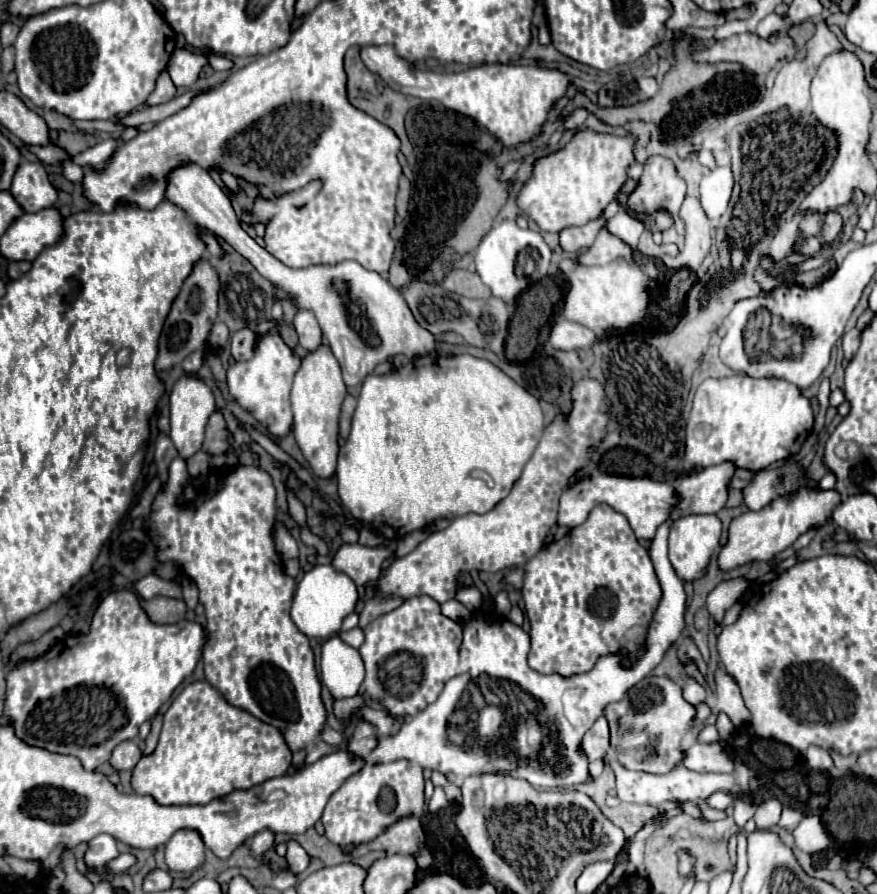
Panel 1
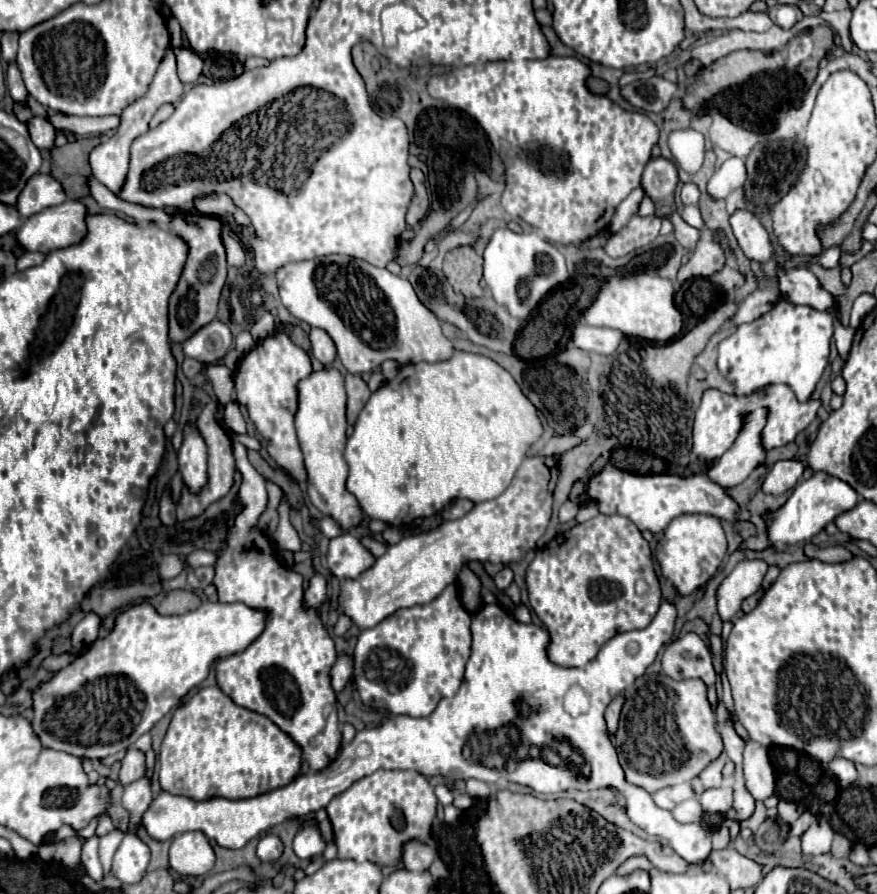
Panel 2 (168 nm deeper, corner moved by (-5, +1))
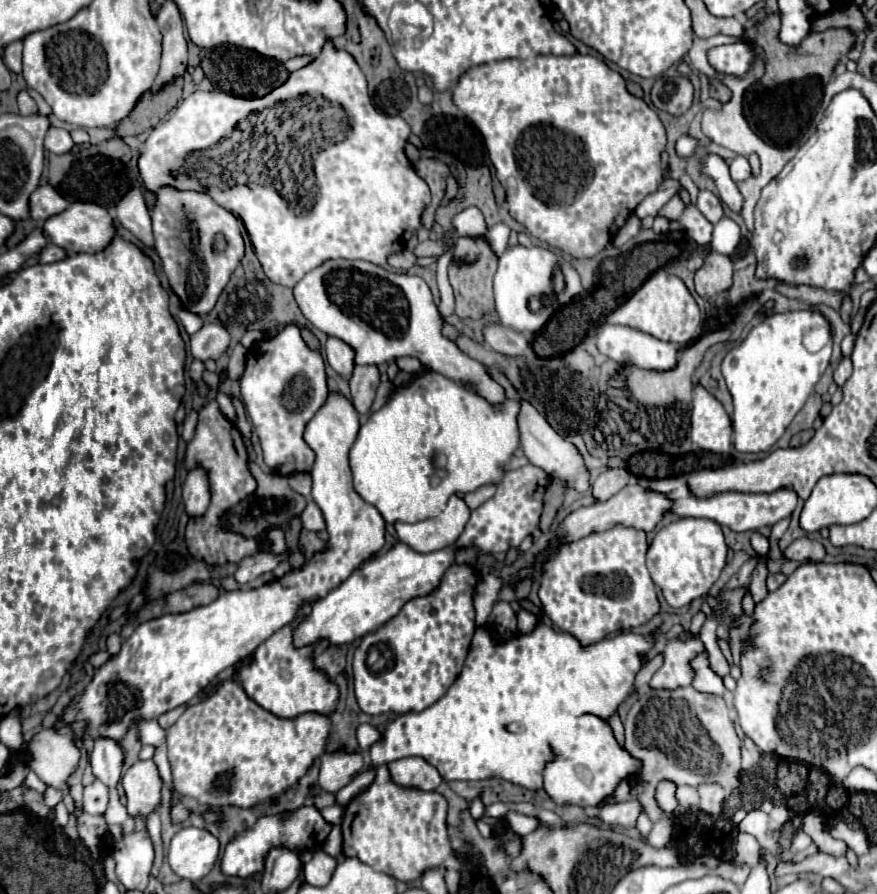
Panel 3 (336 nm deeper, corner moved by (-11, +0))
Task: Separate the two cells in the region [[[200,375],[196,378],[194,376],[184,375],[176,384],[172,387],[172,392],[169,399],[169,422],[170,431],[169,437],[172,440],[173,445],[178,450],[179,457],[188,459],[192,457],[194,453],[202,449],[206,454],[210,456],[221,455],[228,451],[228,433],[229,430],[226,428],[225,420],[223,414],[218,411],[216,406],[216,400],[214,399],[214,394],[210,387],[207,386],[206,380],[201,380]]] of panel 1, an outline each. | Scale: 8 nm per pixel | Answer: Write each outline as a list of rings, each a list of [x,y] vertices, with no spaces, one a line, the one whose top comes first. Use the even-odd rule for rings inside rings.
[[[187,374],[182,376],[173,385],[169,396],[169,437],[178,450],[179,457],[185,458],[185,460],[201,449],[208,419],[218,410],[212,390],[207,386],[206,380],[201,380],[201,377],[198,375],[194,378]]]
[[[217,410],[208,419],[201,449],[210,456],[226,453],[229,445],[228,433],[223,414]]]

